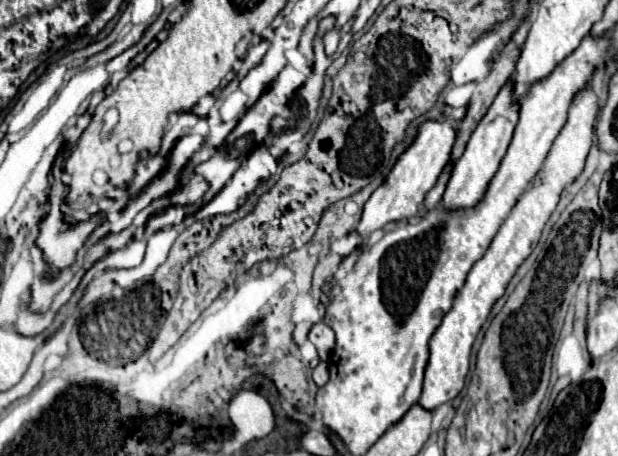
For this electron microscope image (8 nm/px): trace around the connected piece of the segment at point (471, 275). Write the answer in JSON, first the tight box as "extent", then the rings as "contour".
{"extent":[418,88,598,412],"contour":[[[588,88],[584,92],[576,94],[576,100],[568,112],[568,122],[562,128],[562,132],[556,136],[552,150],[546,156],[544,168],[536,174],[530,190],[526,190],[516,206],[512,208],[510,216],[502,222],[500,230],[496,232],[490,248],[486,254],[472,266],[468,272],[468,278],[464,286],[458,290],[452,308],[444,314],[442,324],[436,328],[436,332],[430,338],[430,358],[424,370],[424,382],[422,382],[422,394],[418,398],[418,406],[422,406],[428,412],[434,412],[444,402],[454,400],[460,390],[464,388],[464,380],[468,374],[468,362],[470,362],[470,348],[474,344],[474,338],[482,324],[486,322],[492,304],[504,294],[506,284],[514,276],[516,268],[522,264],[522,260],[532,252],[536,246],[540,232],[544,224],[548,222],[550,214],[554,212],[560,192],[566,184],[570,184],[584,168],[584,160],[588,156],[588,150],[592,146],[592,124],[598,114],[596,94]]]}

